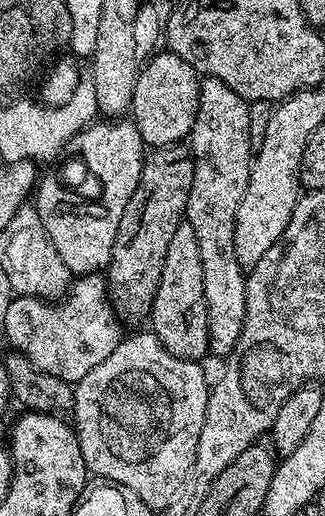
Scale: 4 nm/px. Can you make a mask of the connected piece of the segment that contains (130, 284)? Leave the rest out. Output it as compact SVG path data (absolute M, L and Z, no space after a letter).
M189 144L164 145L145 154L140 183L136 183L136 191L132 191L132 199L128 199L124 215L120 215L116 243L104 273L110 305L123 326L138 327L149 318L164 271L164 255L176 227L183 224L193 178L194 159Z

